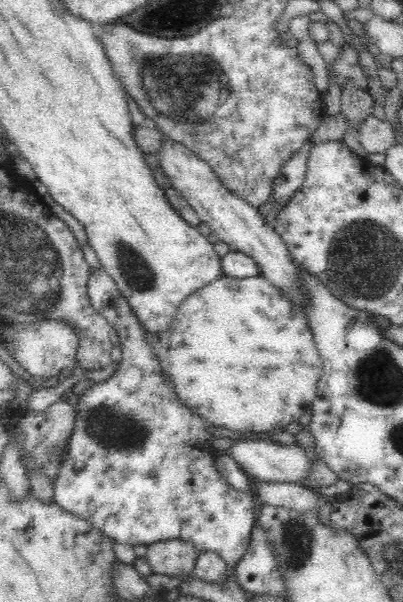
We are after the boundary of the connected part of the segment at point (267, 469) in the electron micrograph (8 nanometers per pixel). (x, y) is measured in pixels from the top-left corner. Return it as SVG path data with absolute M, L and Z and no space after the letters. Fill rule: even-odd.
M236 439L234 444L227 450L230 455L239 464L239 468L249 477L264 482L290 482L300 483L309 473L308 452L298 445L284 446L277 444L270 439Z

